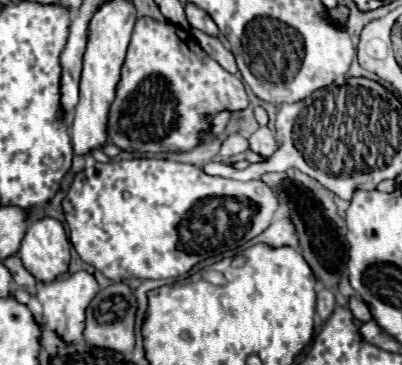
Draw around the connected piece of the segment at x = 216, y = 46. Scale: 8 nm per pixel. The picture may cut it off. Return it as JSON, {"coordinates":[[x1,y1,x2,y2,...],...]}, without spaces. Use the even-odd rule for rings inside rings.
{"coordinates":[[193,30,193,36,197,38,197,42,201,44,201,48,203,48,203,50,213,58,213,60,217,60,217,62,227,70,227,72,237,74,235,58,233,58,233,54,225,48,225,44,221,42,221,38,209,36,209,34,201,32,201,30]]}

